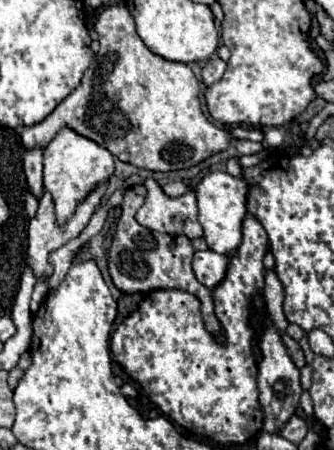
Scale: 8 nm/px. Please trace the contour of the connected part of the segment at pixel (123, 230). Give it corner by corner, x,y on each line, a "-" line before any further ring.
134,185
124,193
124,203
122,203
122,213
116,221
116,233
112,239
112,247
108,251
108,269
114,285
122,293
150,293
156,289
186,289
194,293
202,301
202,317
206,329
214,335
216,341
224,341
222,337
222,325
214,315
214,305
212,305
212,291
206,289
198,279
194,277
192,271
192,257
194,249
192,243
186,235
168,235
168,233
158,233
142,227
134,215
142,207
146,199
146,189
144,185

